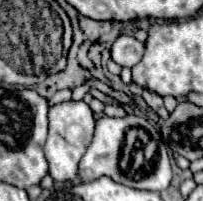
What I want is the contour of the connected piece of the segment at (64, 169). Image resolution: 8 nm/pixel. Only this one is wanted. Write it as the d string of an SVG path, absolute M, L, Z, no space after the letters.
M63 102L49 108L49 134L45 142L45 158L49 162L49 174L55 182L69 182L77 176L77 164L91 144L95 132L95 118L91 108L81 102Z

